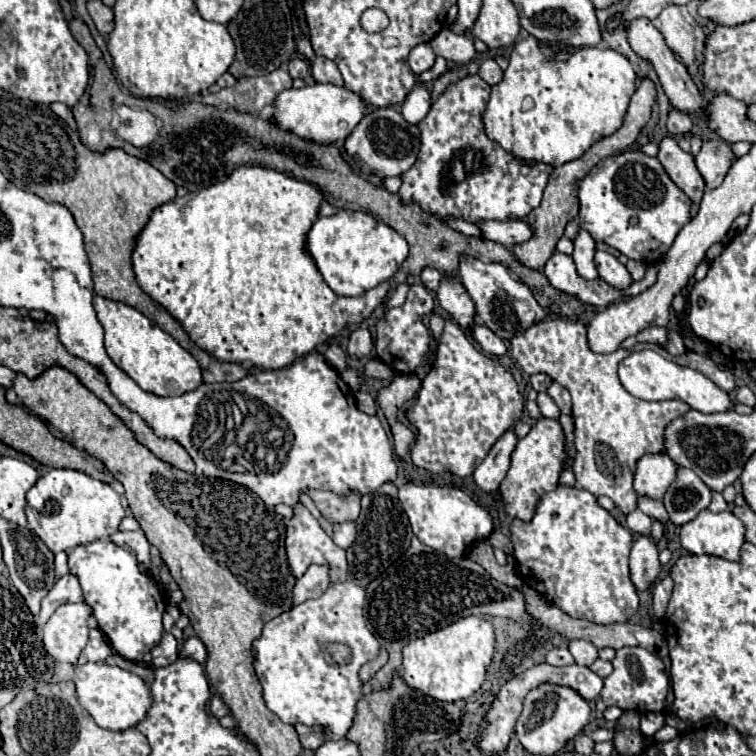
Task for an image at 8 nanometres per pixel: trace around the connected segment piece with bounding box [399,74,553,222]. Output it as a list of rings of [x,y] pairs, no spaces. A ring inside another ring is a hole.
[[[473,74],[449,84],[445,92],[431,104],[429,114],[417,124],[421,130],[421,152],[417,156],[417,162],[413,164],[413,168],[401,174],[403,184],[399,188],[399,196],[403,202],[417,202],[423,210],[435,214],[437,218],[445,218],[447,214],[451,214],[467,222],[479,222],[485,218],[519,220],[539,206],[547,176],[553,168],[547,164],[525,166],[511,154],[507,154],[497,142],[485,136],[481,112],[489,100],[489,90],[491,86],[477,74]]]

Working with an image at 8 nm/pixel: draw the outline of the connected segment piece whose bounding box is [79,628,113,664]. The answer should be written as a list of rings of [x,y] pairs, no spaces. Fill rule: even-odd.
[[[95,628],[95,634],[89,634],[89,642],[85,646],[85,650],[81,652],[79,664],[87,664],[87,662],[101,662],[107,656],[113,654],[113,648],[109,646],[107,638],[103,636],[101,630]]]

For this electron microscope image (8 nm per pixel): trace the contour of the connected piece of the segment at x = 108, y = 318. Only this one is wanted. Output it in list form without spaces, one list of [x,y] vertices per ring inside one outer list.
[[[101,296],[93,298],[93,306],[97,312],[97,320],[105,330],[105,350],[109,358],[117,368],[129,374],[129,378],[133,378],[145,392],[163,398],[181,396],[189,390],[197,390],[197,386],[203,384],[199,362],[139,310]]]

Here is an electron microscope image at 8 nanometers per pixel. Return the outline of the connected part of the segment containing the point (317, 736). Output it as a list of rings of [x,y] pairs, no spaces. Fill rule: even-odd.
[[[295,724],[295,730],[299,734],[299,740],[303,748],[307,750],[317,750],[325,742],[325,734],[319,726],[305,726],[305,724]]]

